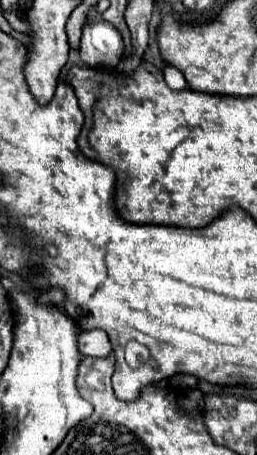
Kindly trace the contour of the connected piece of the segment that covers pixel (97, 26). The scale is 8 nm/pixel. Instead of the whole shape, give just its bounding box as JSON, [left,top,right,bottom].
[80,21,124,69]

